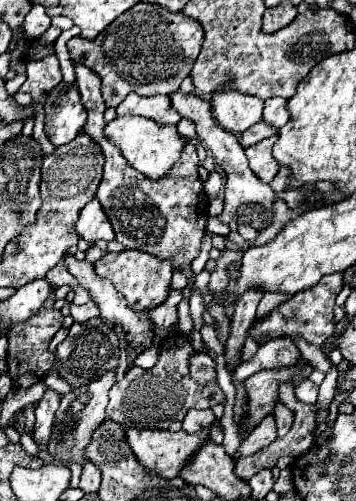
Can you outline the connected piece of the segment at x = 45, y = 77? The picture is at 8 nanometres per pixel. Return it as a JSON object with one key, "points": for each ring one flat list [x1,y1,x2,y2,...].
{"points":[[55,55,27,63,27,81,21,91,33,95,33,101,45,103,47,95,61,83,61,69]]}

